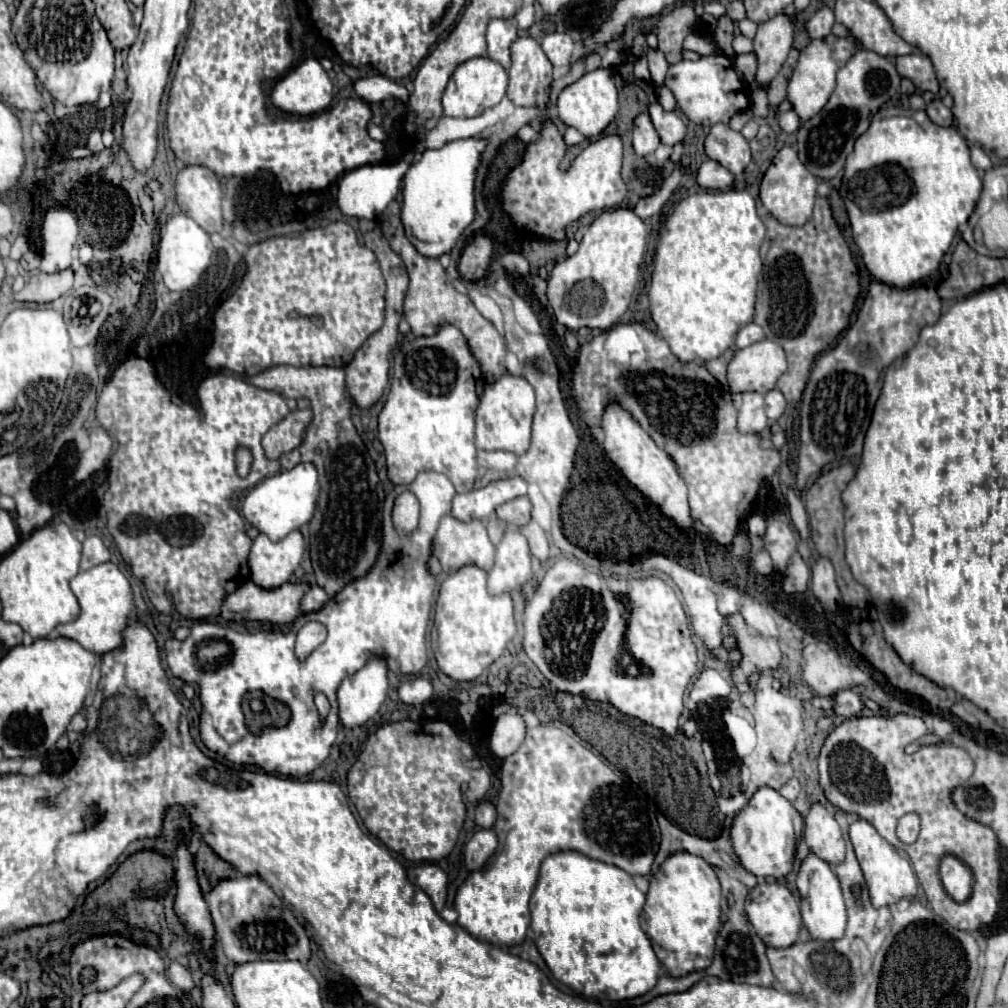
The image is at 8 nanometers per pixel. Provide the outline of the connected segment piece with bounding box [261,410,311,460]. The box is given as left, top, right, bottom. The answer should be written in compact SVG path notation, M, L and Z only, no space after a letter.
M295 410L279 424L275 424L261 440L265 456L277 460L285 450L293 450L303 440L303 432L311 422L311 410Z

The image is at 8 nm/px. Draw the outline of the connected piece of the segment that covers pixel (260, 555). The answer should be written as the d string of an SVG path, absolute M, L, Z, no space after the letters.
M293 530L279 542L271 542L265 534L259 534L249 554L251 580L263 588L285 584L293 570L299 566L303 552L305 540L299 530Z

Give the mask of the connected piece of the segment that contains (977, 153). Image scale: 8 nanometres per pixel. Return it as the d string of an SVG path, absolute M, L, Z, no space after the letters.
M973 146L971 148L971 162L979 170L989 170L991 168L991 158L979 146Z

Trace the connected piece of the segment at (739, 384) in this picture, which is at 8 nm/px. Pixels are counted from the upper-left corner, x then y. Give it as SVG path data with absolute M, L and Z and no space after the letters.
M771 340L755 342L737 350L727 366L727 382L731 392L769 392L779 376L787 370L785 352Z

